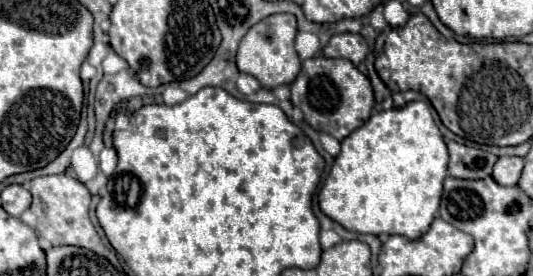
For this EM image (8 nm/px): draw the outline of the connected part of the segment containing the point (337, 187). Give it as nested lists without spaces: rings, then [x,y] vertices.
[[[412,101],[403,108],[373,114],[361,128],[341,140],[341,152],[319,190],[319,208],[343,228],[359,234],[401,234],[411,240],[425,234],[437,216],[443,180],[447,176],[447,146],[433,122],[430,106],[425,101]]]

